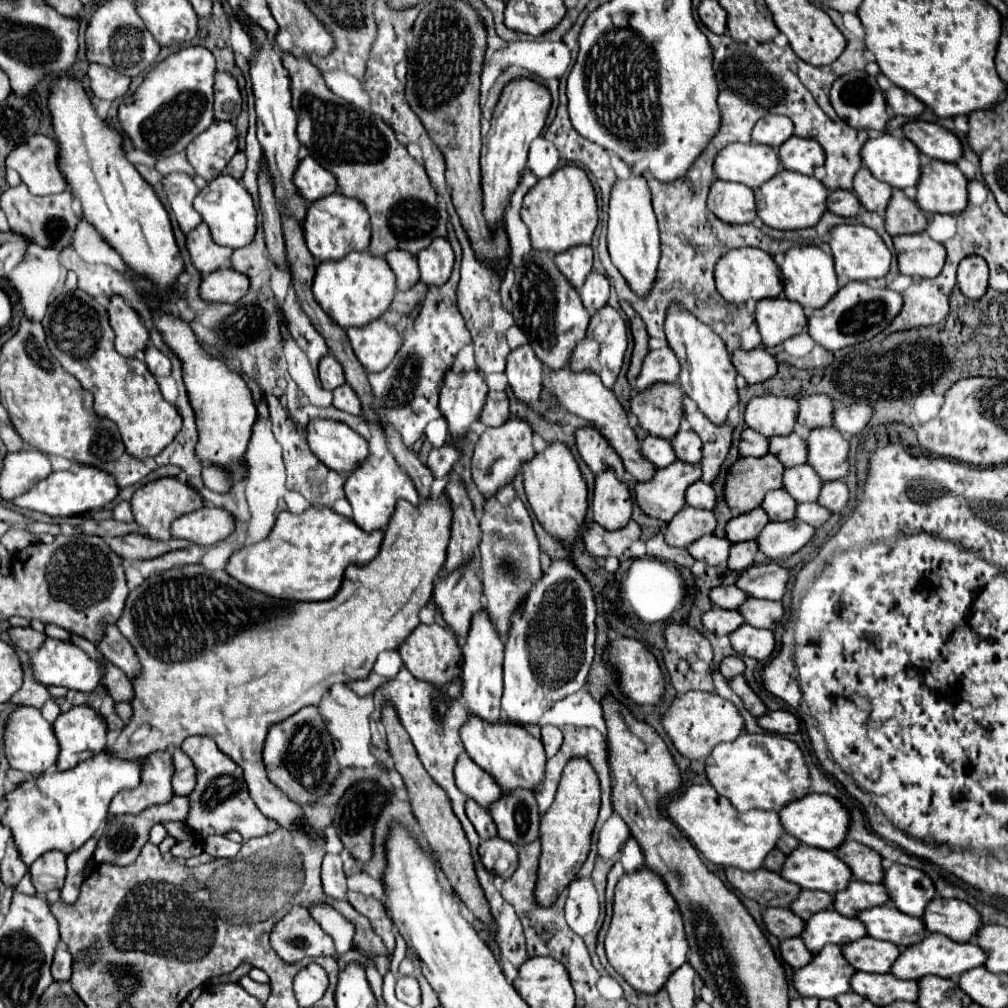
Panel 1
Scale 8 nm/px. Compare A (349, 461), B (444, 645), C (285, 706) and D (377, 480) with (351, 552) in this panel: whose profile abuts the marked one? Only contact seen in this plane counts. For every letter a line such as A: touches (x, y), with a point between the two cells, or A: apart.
A: apart
B: apart
C: touches (306, 600)
D: touches (363, 529)

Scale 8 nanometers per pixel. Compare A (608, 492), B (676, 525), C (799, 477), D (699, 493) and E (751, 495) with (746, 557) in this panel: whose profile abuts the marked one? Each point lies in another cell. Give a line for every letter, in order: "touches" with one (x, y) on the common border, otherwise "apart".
A: apart
B: apart
C: apart
D: apart
E: apart

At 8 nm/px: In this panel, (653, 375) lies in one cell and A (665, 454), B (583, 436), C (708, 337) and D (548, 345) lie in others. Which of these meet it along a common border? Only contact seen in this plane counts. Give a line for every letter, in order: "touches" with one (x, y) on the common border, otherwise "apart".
A: apart
B: apart
C: touches (678, 361)
D: apart

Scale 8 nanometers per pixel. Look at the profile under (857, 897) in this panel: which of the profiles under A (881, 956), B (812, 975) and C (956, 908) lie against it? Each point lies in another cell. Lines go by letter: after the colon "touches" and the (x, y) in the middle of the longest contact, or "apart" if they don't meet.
A: apart
B: apart
C: apart

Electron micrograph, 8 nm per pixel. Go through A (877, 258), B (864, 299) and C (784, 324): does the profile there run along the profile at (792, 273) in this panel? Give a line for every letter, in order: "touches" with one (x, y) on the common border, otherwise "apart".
A: touches (832, 258)
B: touches (828, 302)
C: touches (795, 302)

